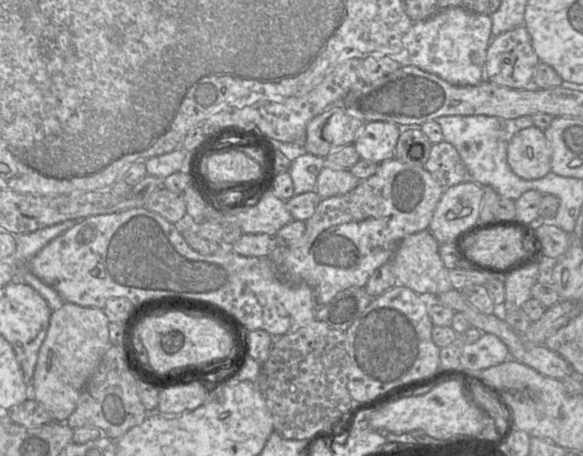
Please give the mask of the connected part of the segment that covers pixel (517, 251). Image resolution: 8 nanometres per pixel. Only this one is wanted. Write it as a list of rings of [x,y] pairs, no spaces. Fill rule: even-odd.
[[[479,228],[459,241],[461,251],[473,261],[504,268],[524,254],[521,232],[516,228]]]

